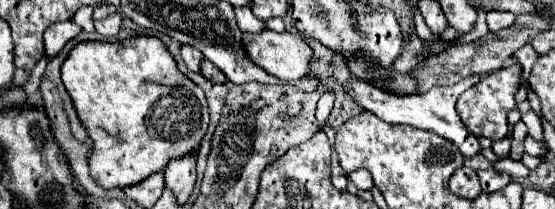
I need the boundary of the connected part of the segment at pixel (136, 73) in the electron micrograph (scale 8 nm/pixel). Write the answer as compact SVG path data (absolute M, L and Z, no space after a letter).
M134 36L122 42L80 42L62 64L62 82L94 142L88 160L90 174L106 190L134 186L150 174L164 170L170 158L197 149L206 134L208 104L202 88L178 70L164 42L154 36Z

